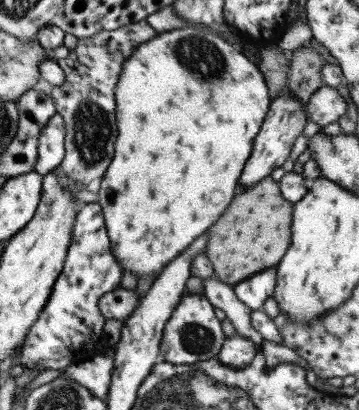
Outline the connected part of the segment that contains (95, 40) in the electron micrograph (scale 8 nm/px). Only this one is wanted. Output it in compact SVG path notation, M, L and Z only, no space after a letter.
M144 19L125 24L114 30L101 30L86 38L77 38L73 49L68 50L64 59L54 59L63 70L63 83L53 86L50 91L55 111L61 115L64 123L64 156L58 169L70 180L87 185L92 179L101 179L105 169L114 156L116 123L114 120L114 87L122 69L122 63L139 43L158 34Z

